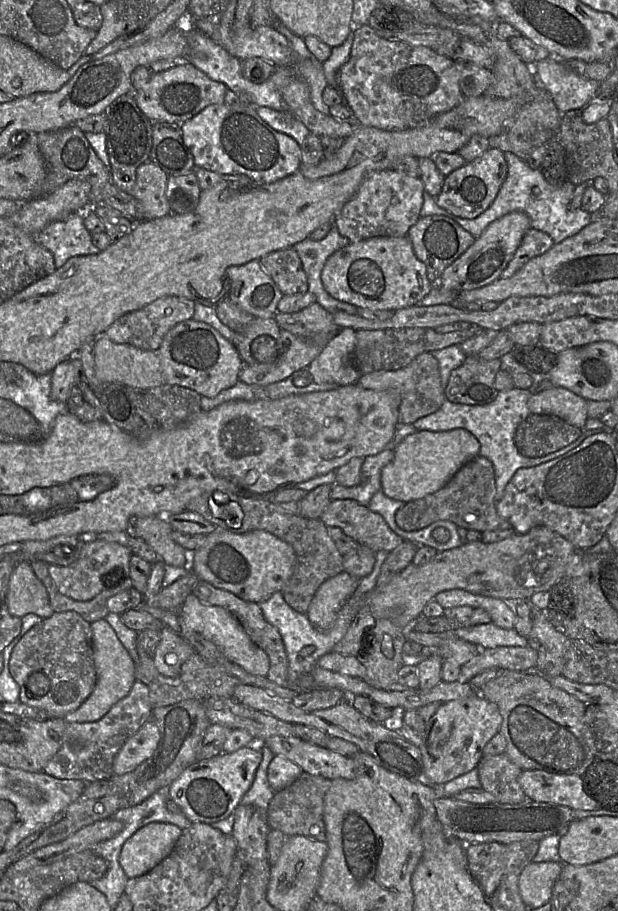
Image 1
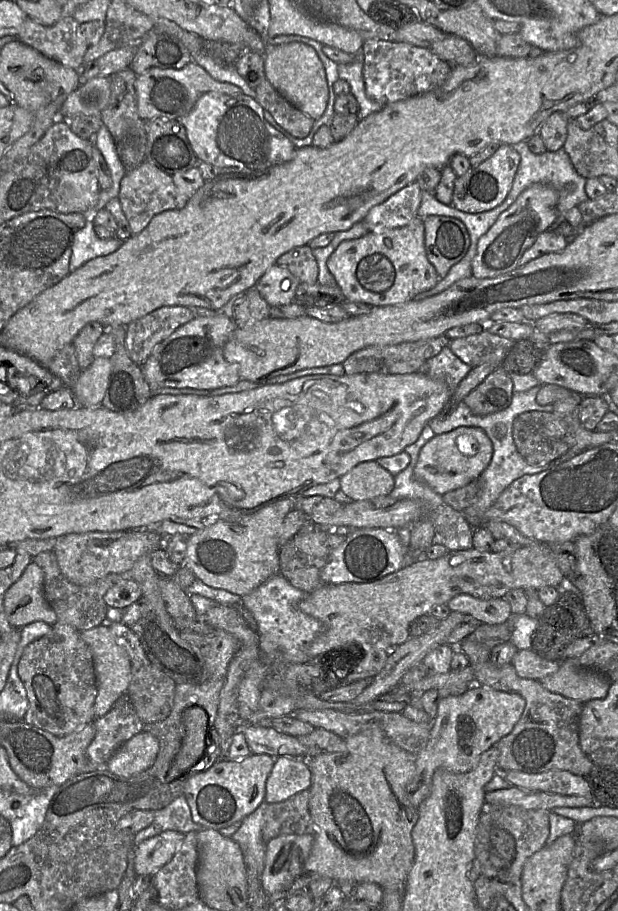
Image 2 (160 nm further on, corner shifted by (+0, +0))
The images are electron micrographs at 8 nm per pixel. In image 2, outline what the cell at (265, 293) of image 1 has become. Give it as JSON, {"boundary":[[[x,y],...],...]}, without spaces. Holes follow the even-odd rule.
{"boundary":[[[272,265],[258,280],[255,288],[271,306],[283,306],[293,303],[300,281],[286,268]]]}

